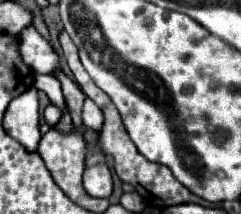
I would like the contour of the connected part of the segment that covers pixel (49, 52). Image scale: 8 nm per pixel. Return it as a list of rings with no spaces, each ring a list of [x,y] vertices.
[[[33,25],[25,27],[17,37],[19,37],[19,53],[23,57],[23,63],[33,73],[55,75],[57,71],[63,69],[55,49],[49,45],[47,39],[41,37],[41,33]]]

